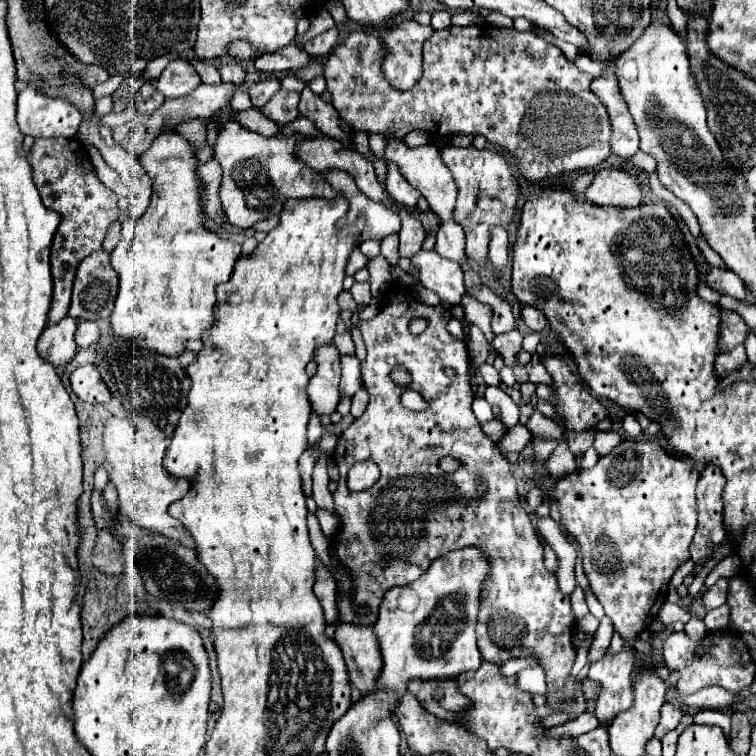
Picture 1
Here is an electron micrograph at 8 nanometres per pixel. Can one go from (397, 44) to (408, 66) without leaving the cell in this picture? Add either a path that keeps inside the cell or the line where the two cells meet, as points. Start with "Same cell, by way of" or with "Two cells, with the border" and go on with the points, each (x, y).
Same cell, by way of (403, 55)

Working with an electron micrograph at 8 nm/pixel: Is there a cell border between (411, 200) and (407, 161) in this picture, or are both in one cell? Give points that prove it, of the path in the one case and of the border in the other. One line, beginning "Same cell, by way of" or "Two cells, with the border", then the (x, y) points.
Two cells, with the border (385, 160), (389, 159), (389, 162), (395, 162), (402, 172), (403, 178), (412, 187), (415, 187), (415, 190), (418, 190), (421, 196)

